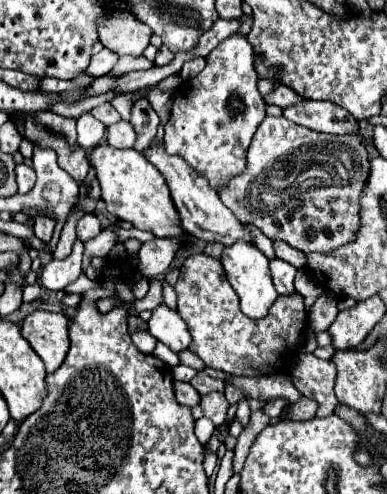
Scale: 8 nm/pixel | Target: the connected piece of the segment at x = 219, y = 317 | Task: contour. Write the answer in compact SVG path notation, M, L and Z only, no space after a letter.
M195 253L185 259L175 291L177 311L189 325L189 333L193 337L189 351L199 355L207 367L233 375L257 377L281 372L287 356L292 367L293 358L301 347L301 335L307 329L307 311L301 293L293 291L279 295L267 317L251 319L241 311L239 297L229 285L221 261L205 253Z

